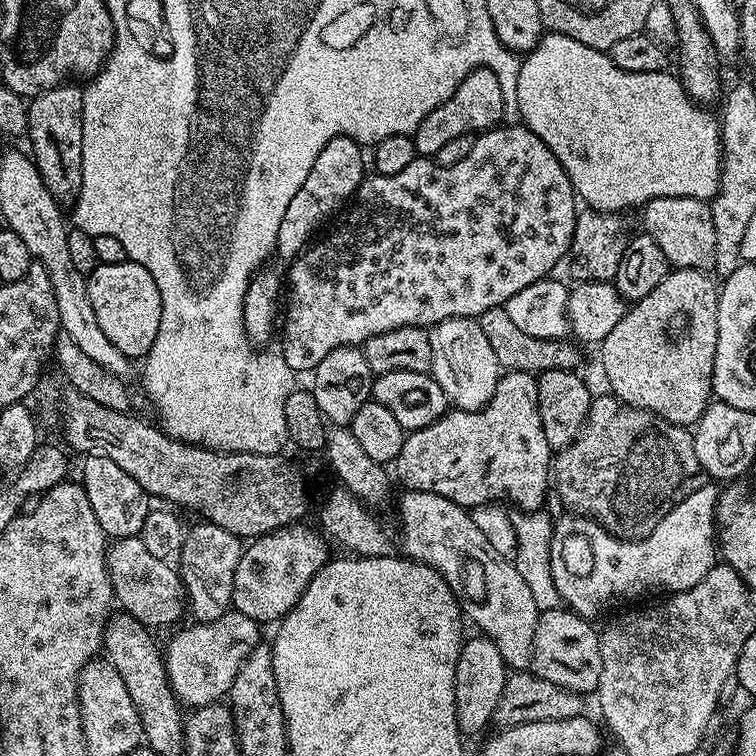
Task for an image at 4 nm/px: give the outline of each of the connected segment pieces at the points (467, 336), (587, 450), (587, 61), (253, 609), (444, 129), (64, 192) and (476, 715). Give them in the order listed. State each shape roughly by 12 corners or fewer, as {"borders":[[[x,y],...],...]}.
{"borders":[[[475,317],[429,329],[431,373],[459,410],[493,397],[502,369]],[[605,394],[554,492],[643,540],[706,482],[692,432]],[[557,32],[516,112],[577,197],[712,201],[717,117]],[[315,527],[255,537],[232,608],[279,622],[330,559]],[[489,68],[462,78],[411,139],[432,158],[446,142],[505,119],[502,86]],[[61,82],[29,104],[26,133],[58,198],[81,184],[83,89]],[[469,635],[454,674],[465,737],[493,723],[510,671],[498,646]]]}

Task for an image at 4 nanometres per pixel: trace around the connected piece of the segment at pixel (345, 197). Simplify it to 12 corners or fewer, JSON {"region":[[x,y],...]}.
{"region":[[336,136],[294,194],[275,250],[295,260],[351,201],[365,149]]}

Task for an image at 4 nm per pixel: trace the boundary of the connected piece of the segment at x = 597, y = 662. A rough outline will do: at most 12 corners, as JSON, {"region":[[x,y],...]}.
{"region":[[564,606],[541,612],[531,671],[595,693],[601,633]]}

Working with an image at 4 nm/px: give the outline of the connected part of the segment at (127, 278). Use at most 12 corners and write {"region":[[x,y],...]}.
{"region":[[97,263],[86,279],[106,338],[147,356],[162,298],[142,266]]}

